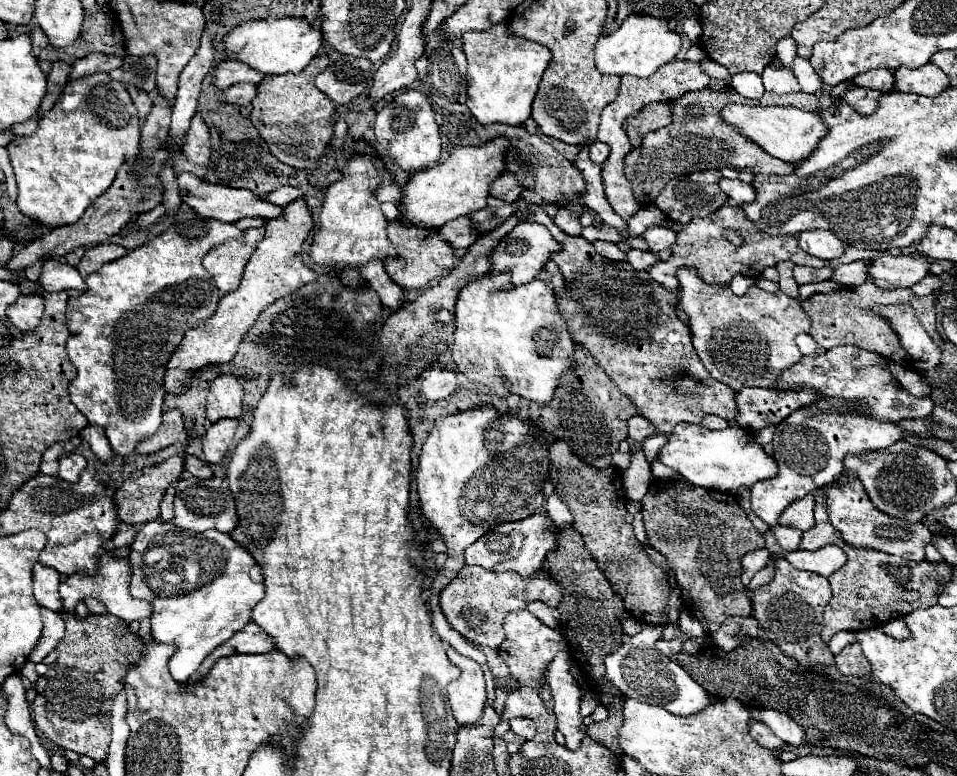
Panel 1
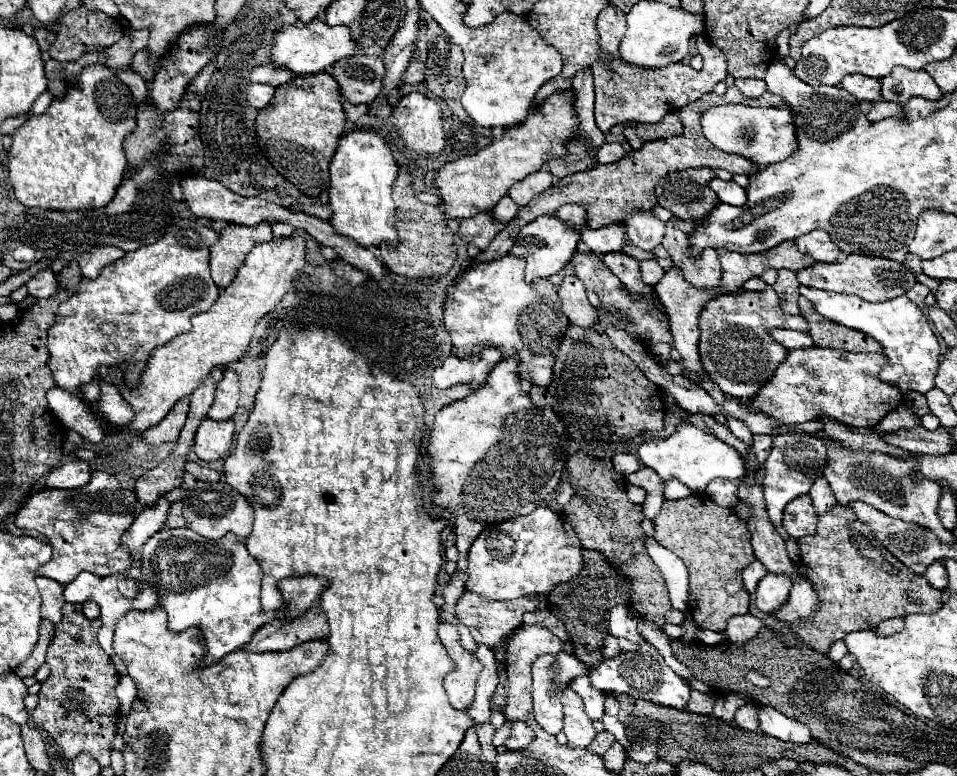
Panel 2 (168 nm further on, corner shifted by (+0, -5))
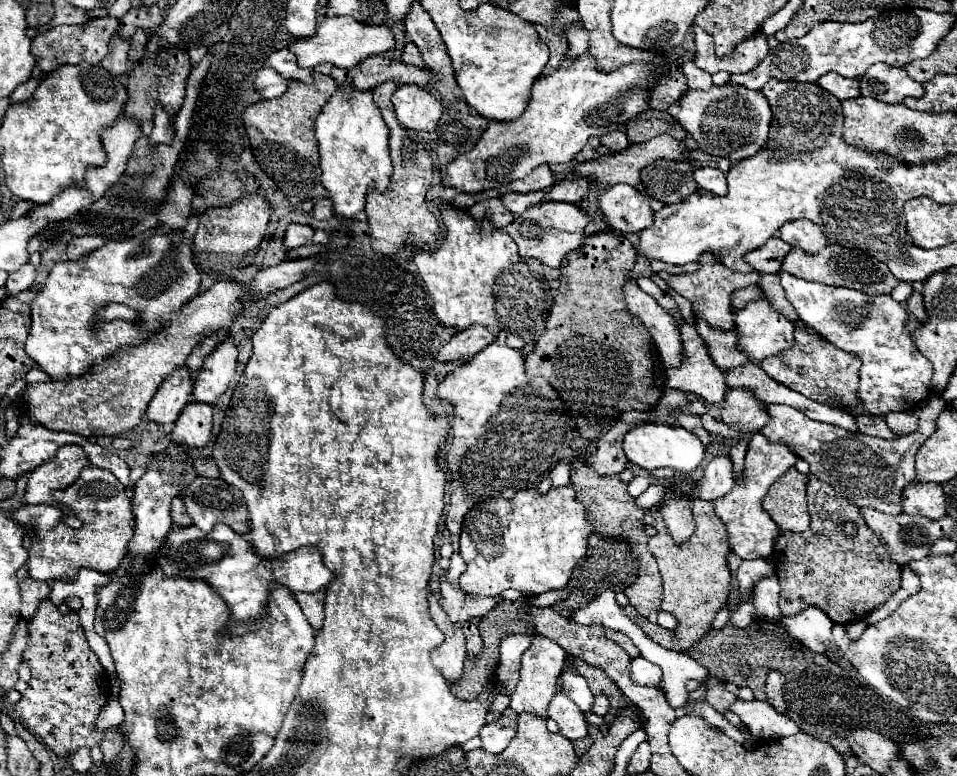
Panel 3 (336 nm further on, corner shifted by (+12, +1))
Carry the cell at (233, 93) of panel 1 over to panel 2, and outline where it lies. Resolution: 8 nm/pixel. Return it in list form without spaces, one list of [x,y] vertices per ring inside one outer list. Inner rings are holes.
[[[251,84],[247,92],[247,100],[255,108],[265,108],[273,100],[273,94],[275,94],[275,88],[269,84]]]

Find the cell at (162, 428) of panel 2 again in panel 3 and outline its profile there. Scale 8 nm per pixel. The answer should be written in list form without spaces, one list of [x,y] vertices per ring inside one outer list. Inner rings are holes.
[[[183,366],[161,384],[161,390],[157,390],[145,412],[147,420],[155,424],[173,424],[179,418],[181,410],[185,408],[191,390],[193,380],[187,368]]]

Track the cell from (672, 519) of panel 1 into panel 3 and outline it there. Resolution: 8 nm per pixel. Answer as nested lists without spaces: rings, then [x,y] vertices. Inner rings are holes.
[[[689,498],[693,520],[695,520],[695,532],[685,542],[677,544],[673,542],[671,534],[665,530],[665,522],[661,518],[661,506],[657,506],[649,514],[655,520],[657,534],[649,538],[647,546],[657,558],[661,578],[663,578],[663,602],[661,610],[675,614],[679,620],[679,626],[675,628],[677,640],[673,650],[687,650],[691,648],[705,632],[711,630],[711,622],[715,614],[729,604],[731,594],[731,572],[727,566],[727,554],[731,554],[729,538],[725,524],[719,520],[719,516],[713,510],[713,502],[705,502],[701,498]]]

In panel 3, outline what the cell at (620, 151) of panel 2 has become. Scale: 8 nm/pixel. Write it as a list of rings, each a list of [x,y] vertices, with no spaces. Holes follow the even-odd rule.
[[[611,132],[611,134],[605,134],[601,136],[601,144],[609,148],[609,152],[619,152],[623,148],[629,146],[629,140],[623,132]]]

